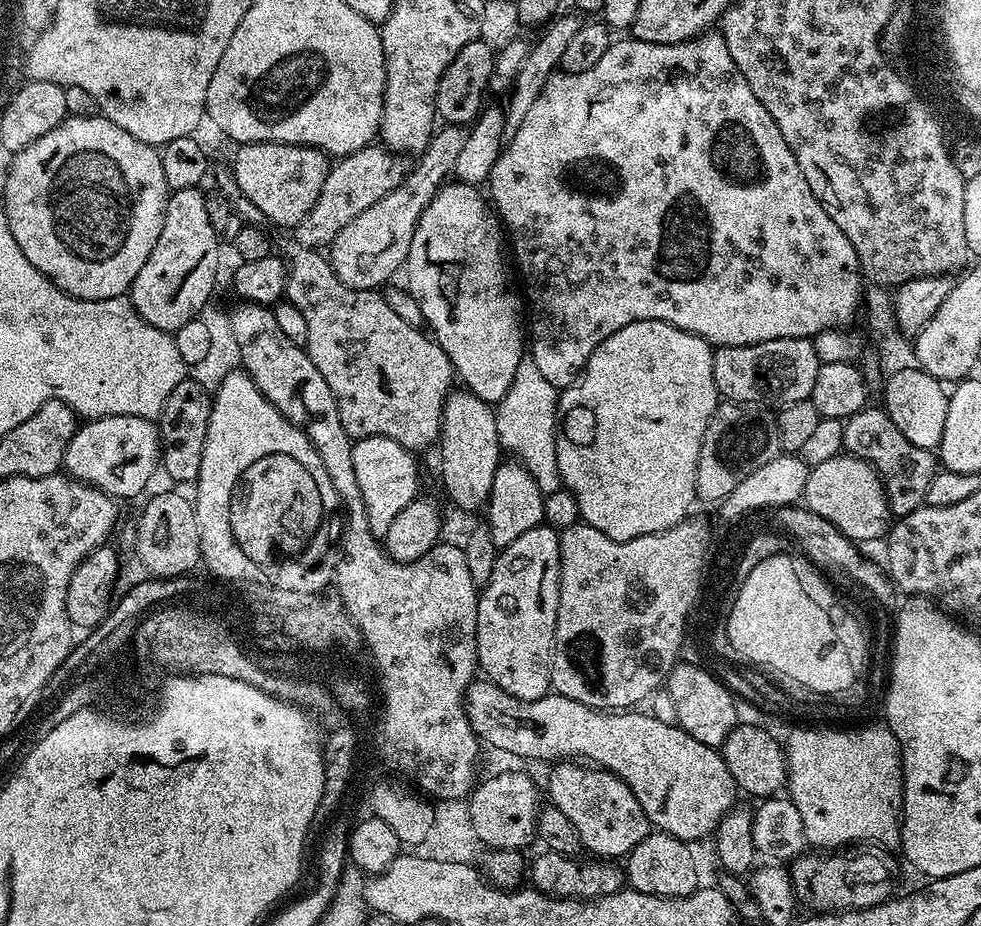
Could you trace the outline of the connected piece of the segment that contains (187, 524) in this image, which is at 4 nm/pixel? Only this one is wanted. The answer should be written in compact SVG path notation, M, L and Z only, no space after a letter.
M160 492L144 504L140 512L140 533L136 536L136 556L145 573L156 578L195 573L200 559L200 531L196 505L176 492Z

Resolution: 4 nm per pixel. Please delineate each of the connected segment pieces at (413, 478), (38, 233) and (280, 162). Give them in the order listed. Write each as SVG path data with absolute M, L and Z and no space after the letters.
M367 436L355 441L352 453L354 454L354 475L358 478L358 490L362 492L362 502L366 510L366 518L370 522L370 530L375 536L382 538L386 530L390 530L390 522L394 522L394 517L405 506L410 506L412 500L417 499L416 490L420 486L420 474L416 470L416 460L409 449L403 448L394 438L385 436Z
M102 114L95 116L68 116L61 124L54 126L50 134L42 134L30 146L26 146L20 152L11 157L12 165L8 168L8 177L4 180L4 204L2 210L8 219L10 232L14 234L14 240L26 254L26 259L33 266L38 266L46 278L54 282L66 294L70 294L79 300L105 300L115 296L123 296L131 289L134 278L138 278L138 270L150 258L150 250L154 250L154 242L158 242L158 234L162 234L162 222L164 221L164 208L168 204L170 189L166 182L166 174L162 174L162 162L160 153L153 145L146 142L138 142L134 134L126 134L122 126L114 126Z
M242 144L235 149L236 157L232 160L230 171L240 187L240 194L250 198L258 210L262 210L265 221L273 220L282 227L291 229L318 202L318 194L322 190L322 182L326 182L330 160L319 148L310 144Z

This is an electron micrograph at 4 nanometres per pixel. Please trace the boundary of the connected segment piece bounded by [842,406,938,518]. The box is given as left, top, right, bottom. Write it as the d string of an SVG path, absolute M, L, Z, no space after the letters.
M866 406L844 421L844 452L857 456L875 468L888 499L888 511L893 517L899 518L924 507L926 490L930 490L930 478L934 478L938 470L938 460L929 449L914 446L914 442L908 441L902 435L902 430L894 426L883 407L872 407Z

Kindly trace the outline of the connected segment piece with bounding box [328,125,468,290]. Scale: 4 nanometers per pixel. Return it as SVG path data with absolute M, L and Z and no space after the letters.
M443 125L439 127L433 133L431 139L428 140L427 146L419 153L416 166L409 174L407 171L407 174L403 177L402 184L397 185L390 194L384 195L369 209L358 214L357 218L348 222L335 235L328 247L328 257L332 268L335 270L335 276L344 286L350 286L351 289L376 290L389 283L391 281L389 279L399 268L401 271L401 268L407 263L410 242L413 241L413 232L416 229L418 218L421 217L422 210L432 200L433 194L455 171L459 151L465 146L467 137L468 131L461 125Z

